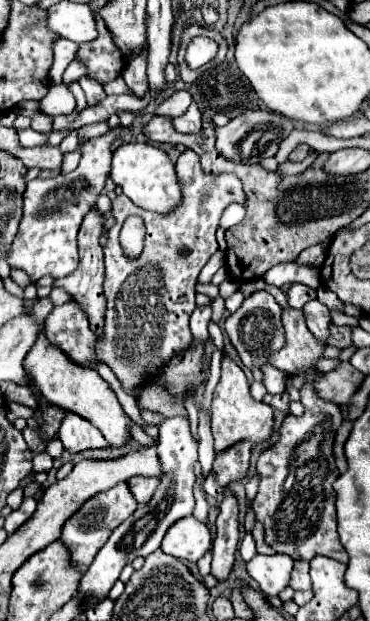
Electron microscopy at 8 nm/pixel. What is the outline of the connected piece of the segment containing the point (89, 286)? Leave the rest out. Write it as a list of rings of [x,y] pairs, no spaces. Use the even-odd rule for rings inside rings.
[[[91,208],[87,214],[85,214],[85,220],[79,228],[79,236],[77,236],[77,242],[79,242],[79,252],[81,252],[81,260],[79,260],[79,266],[73,274],[65,276],[65,278],[59,278],[53,282],[55,288],[63,288],[67,290],[87,312],[89,316],[89,324],[91,324],[91,330],[93,332],[101,332],[103,328],[103,318],[105,318],[105,294],[103,294],[103,250],[101,250],[101,244],[99,244],[99,236],[103,232],[103,226],[105,224],[105,216],[97,210],[97,208]]]

